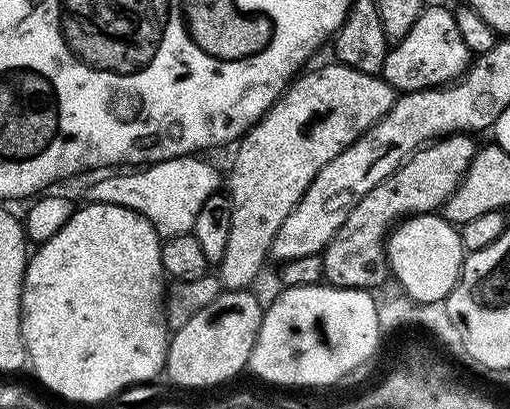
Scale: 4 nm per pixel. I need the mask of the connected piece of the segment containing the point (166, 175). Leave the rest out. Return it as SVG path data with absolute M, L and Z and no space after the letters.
M196 154L180 155L178 159L168 159L162 163L150 163L140 169L129 169L126 175L113 175L117 173L105 173L102 179L97 179L85 191L85 199L91 203L114 203L120 207L131 209L143 216L155 230L158 236L170 239L176 235L187 235L192 232L195 225L195 217L199 217L199 209L203 201L207 201L209 195L218 194L217 171L205 160Z

